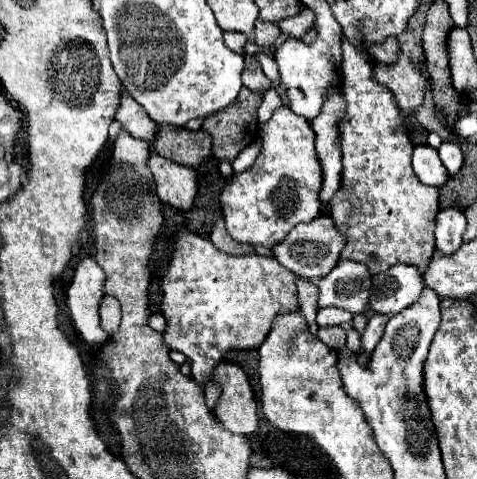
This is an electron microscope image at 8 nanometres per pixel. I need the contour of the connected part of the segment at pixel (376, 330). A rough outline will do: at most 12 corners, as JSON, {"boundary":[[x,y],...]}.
{"boundary":[[381,313],[369,317],[361,335],[365,353],[357,357],[361,365],[369,361],[375,345],[385,333],[389,317]]}

